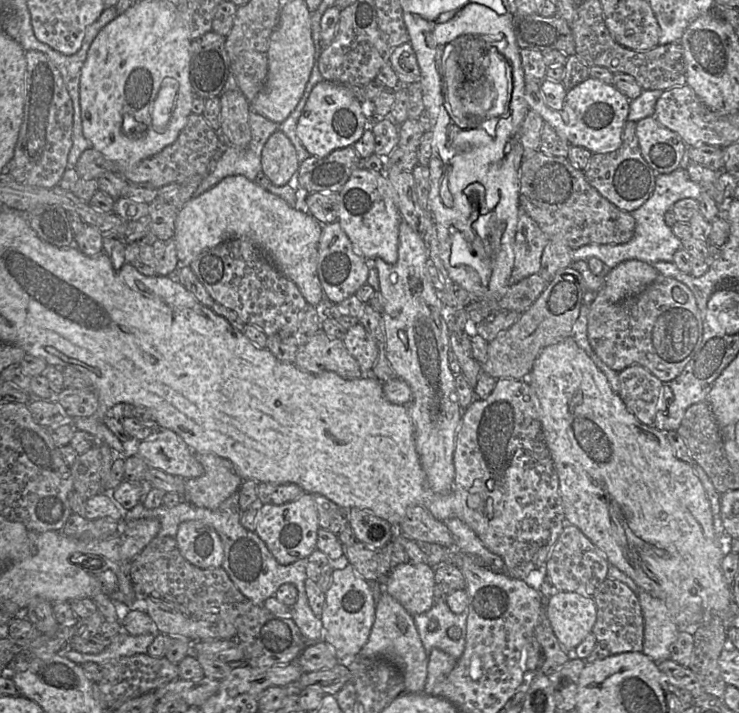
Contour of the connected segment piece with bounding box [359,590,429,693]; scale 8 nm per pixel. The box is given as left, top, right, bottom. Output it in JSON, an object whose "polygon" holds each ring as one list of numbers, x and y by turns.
{"polygon":[[385,590,376,602,375,620,369,638,360,652,360,657,382,658,393,663,403,674,405,691,408,693,424,692,428,675,428,653,426,652,413,615]]}

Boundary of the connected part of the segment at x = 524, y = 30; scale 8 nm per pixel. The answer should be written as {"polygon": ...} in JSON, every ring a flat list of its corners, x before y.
{"polygon":[[512,13,512,25,520,49,536,50,542,53,558,50,566,56,576,54,572,29,557,16,542,17,538,14]]}

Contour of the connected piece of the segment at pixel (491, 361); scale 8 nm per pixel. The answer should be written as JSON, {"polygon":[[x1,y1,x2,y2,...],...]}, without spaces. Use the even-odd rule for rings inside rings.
{"polygon":[[572,266,560,269,550,281,537,300,517,319,507,330,501,332,489,342,487,360,482,364,482,371,490,376,500,378,527,379,536,358,547,346,558,343,568,337,572,337,573,325,578,319,584,295,588,289,582,274],[561,281,570,281,578,287,578,300,570,310,555,315,549,310,548,301,554,287]]}

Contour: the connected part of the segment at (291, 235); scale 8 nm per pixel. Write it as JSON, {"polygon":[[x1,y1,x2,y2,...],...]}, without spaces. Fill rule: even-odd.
{"polygon":[[243,175,228,176,201,194,192,197,178,211,174,241,180,266,189,266,204,250,231,239,252,243,286,278,296,284,311,306,324,299,318,272,318,247,323,225,308,211,292,208,277,195,261,188]]}

